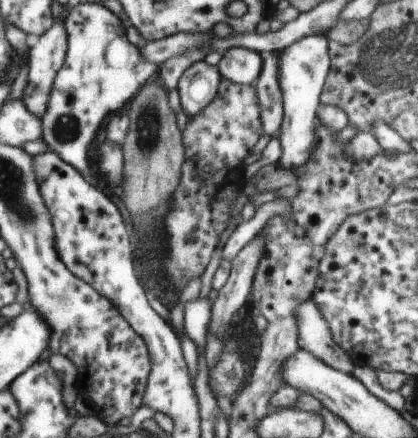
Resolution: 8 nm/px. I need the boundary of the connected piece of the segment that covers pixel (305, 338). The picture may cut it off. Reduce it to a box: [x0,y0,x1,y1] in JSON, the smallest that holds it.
[295,298,355,375]

